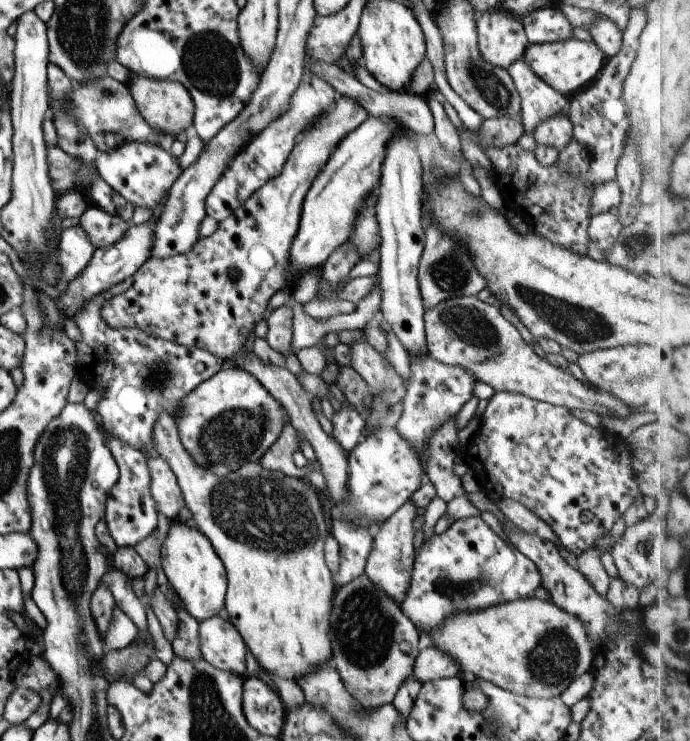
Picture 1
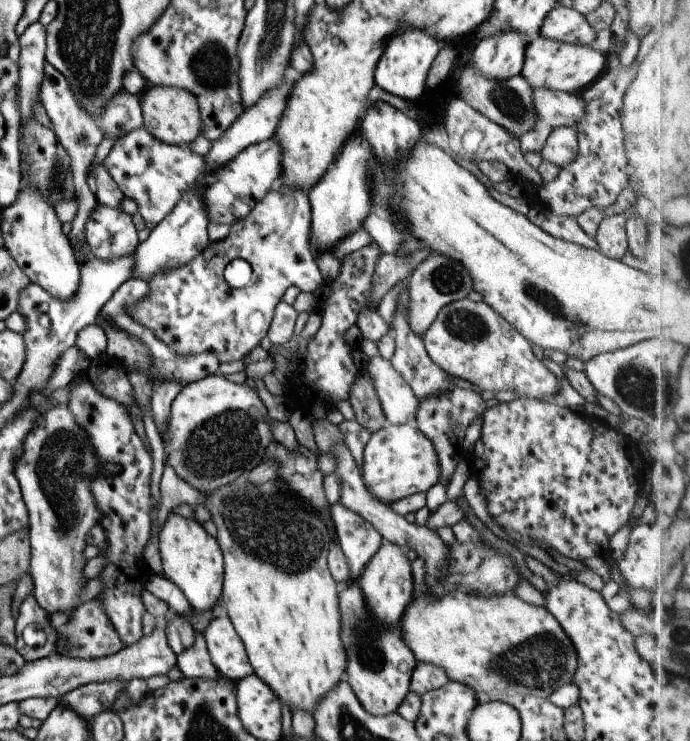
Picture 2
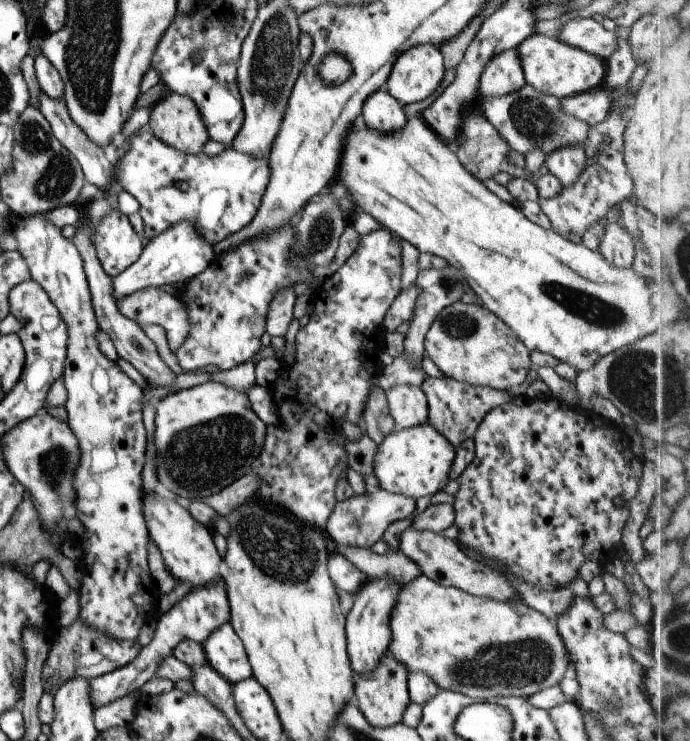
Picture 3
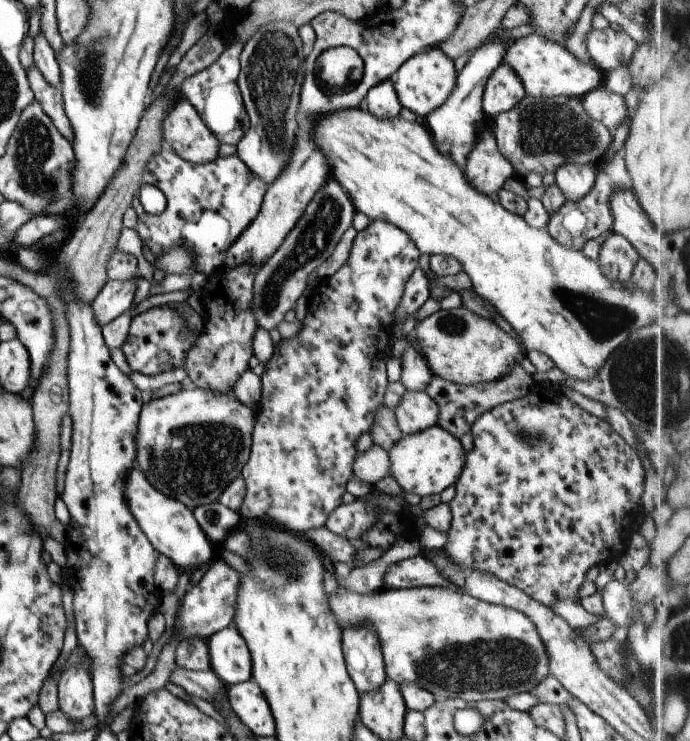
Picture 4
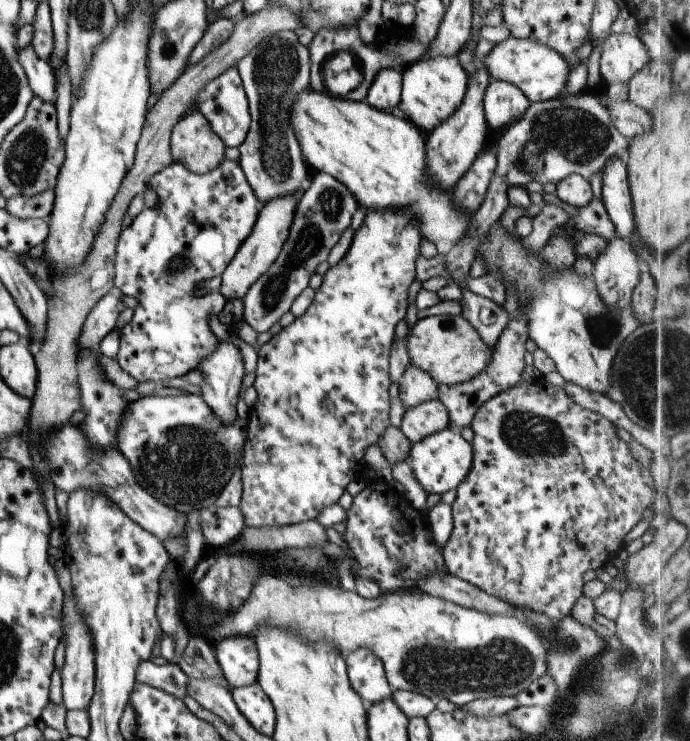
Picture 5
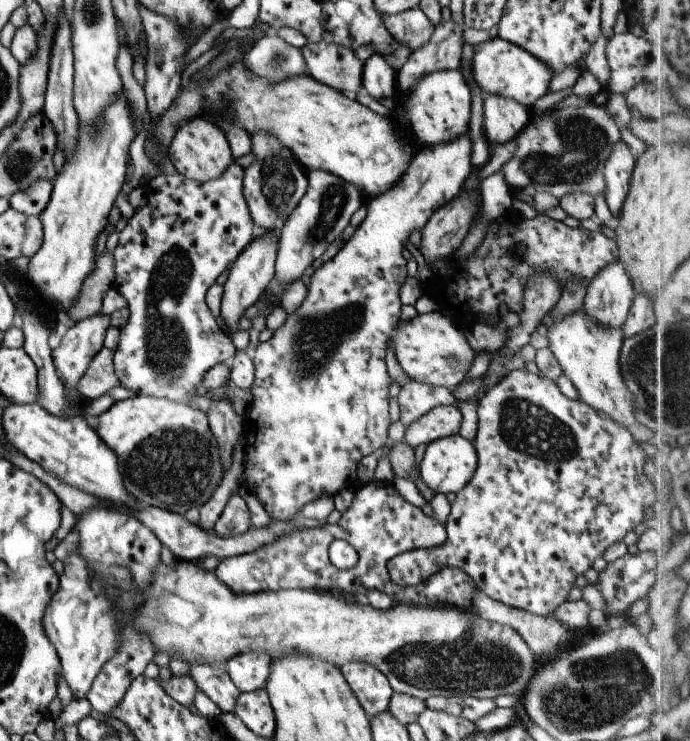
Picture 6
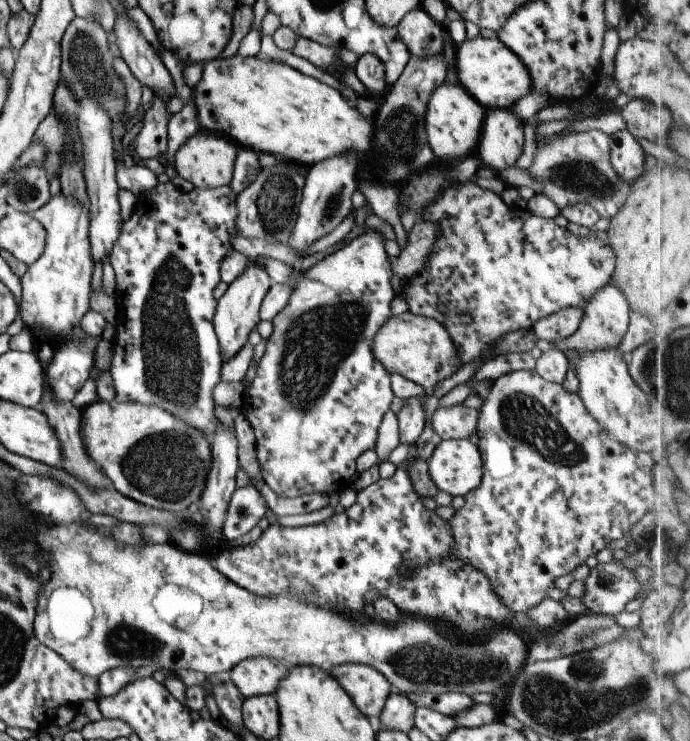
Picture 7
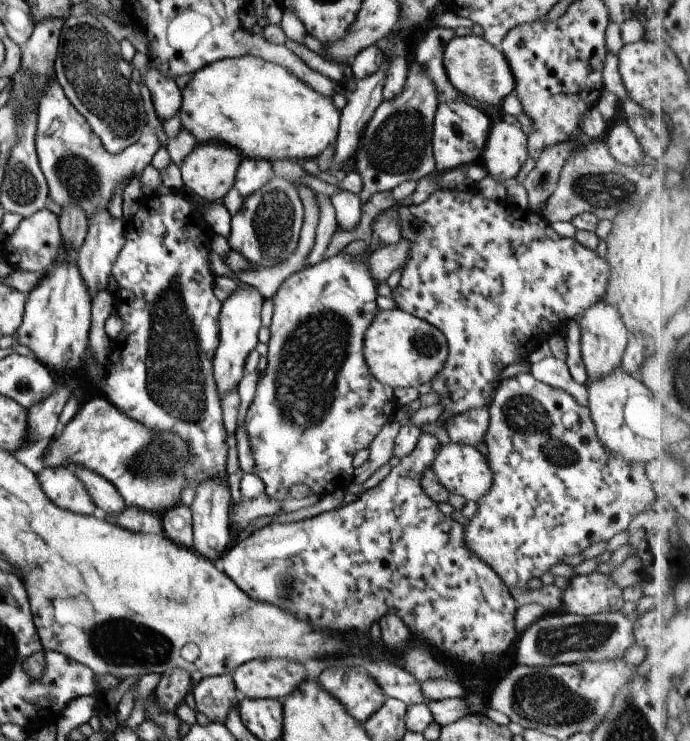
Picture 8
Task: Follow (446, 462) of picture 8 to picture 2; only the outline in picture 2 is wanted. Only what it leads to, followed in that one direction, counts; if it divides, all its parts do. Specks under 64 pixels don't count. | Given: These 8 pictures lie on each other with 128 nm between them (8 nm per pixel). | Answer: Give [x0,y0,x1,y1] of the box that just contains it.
[361,422,440,505]

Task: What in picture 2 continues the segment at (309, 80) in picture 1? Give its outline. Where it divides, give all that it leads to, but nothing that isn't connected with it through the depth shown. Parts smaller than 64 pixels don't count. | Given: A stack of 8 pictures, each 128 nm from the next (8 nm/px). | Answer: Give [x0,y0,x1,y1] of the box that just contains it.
[101,126,280,230]

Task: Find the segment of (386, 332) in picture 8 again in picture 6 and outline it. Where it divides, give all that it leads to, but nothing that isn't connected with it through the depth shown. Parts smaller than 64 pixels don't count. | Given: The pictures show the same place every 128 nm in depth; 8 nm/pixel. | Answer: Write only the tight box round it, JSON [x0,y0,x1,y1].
[388,311,475,389]

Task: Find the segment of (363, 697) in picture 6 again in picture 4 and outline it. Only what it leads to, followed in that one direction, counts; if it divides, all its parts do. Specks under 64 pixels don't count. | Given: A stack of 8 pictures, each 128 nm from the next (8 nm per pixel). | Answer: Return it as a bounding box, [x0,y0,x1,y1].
[341,627,386,694]

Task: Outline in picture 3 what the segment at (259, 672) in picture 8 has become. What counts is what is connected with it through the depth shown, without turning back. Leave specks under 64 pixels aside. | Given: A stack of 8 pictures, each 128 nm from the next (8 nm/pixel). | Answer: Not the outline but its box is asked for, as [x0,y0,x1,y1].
[202,622,252,684]

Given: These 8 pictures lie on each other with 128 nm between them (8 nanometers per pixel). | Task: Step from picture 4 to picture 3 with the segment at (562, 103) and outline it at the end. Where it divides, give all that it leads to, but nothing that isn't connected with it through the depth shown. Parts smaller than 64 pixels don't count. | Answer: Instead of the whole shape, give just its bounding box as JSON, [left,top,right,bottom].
[475,84,590,158]

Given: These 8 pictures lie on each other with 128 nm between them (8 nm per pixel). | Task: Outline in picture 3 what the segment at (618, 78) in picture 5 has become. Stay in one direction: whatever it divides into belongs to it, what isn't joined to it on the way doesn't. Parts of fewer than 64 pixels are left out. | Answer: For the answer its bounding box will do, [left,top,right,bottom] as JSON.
[556,17,618,61]

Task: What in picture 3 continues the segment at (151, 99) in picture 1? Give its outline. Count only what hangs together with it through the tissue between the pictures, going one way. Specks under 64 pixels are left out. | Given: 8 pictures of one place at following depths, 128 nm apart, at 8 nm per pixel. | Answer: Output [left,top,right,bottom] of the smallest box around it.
[146,91,210,155]

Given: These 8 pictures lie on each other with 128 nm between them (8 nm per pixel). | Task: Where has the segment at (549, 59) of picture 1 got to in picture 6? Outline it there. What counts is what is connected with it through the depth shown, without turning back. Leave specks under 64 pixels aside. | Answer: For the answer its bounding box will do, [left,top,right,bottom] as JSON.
[471,36,553,109]

